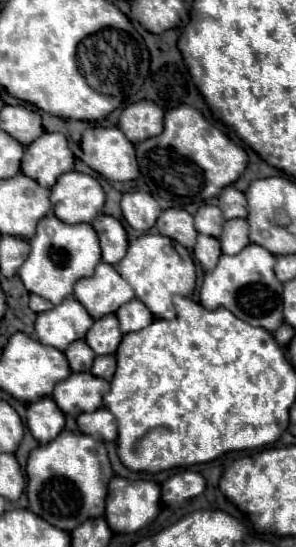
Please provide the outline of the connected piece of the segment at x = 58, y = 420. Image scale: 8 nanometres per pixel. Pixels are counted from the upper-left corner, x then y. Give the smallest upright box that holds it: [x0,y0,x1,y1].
[26,398,64,444]

